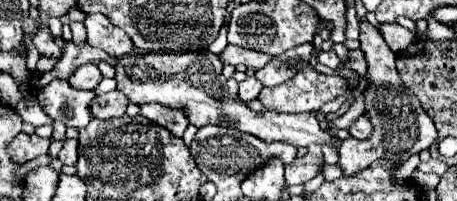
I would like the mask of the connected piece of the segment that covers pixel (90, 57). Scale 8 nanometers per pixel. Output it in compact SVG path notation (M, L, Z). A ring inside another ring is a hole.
M71 40L71 42L65 44L63 56L61 56L61 60L57 62L57 66L55 66L51 72L47 72L47 74L39 74L39 76L37 76L37 82L33 82L33 86L35 86L35 88L41 88L41 86L47 86L53 78L69 78L69 74L73 74L73 70L75 70L77 66L81 66L81 64L85 64L85 62L101 62L101 60L105 60L105 62L109 62L109 64L118 64L117 60L109 58L103 50L97 50L97 48L93 48L91 44L87 44L87 40L85 40L81 46L77 46L77 44Z

